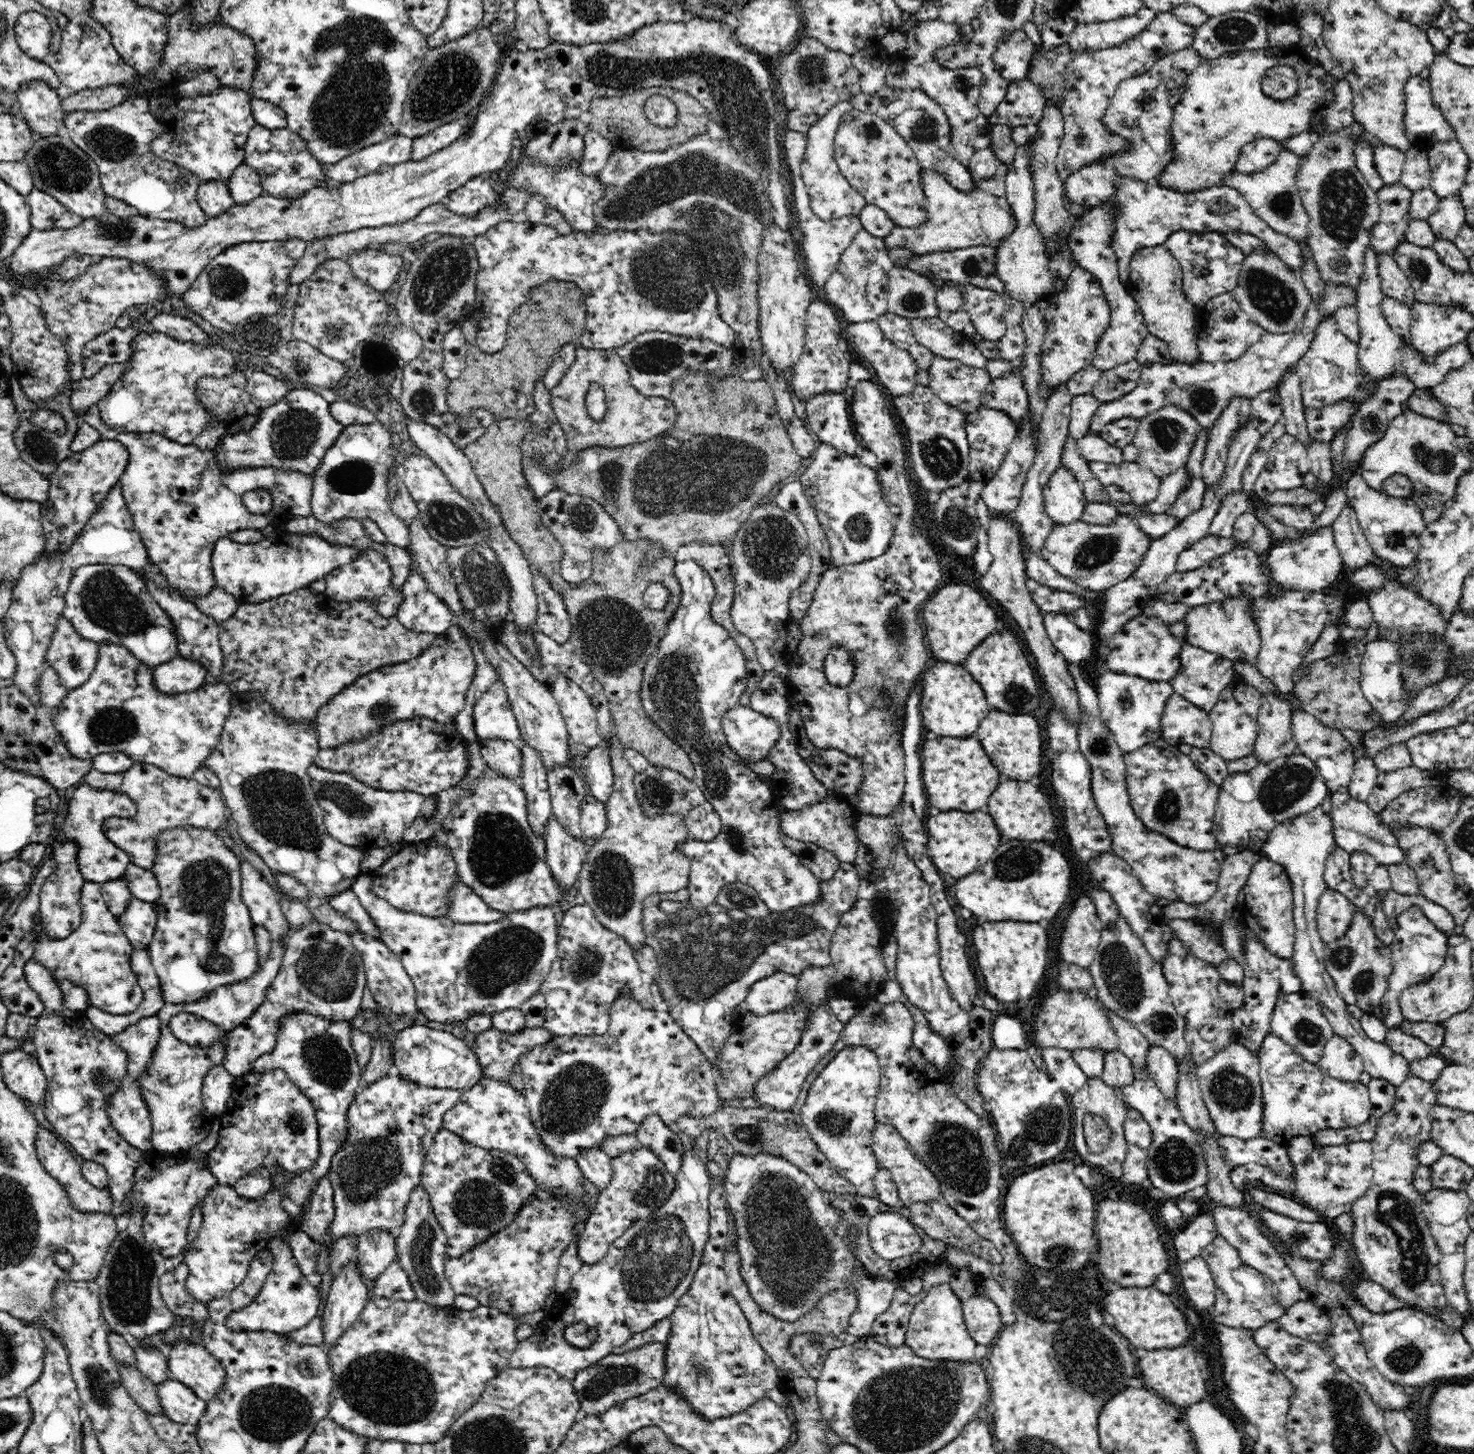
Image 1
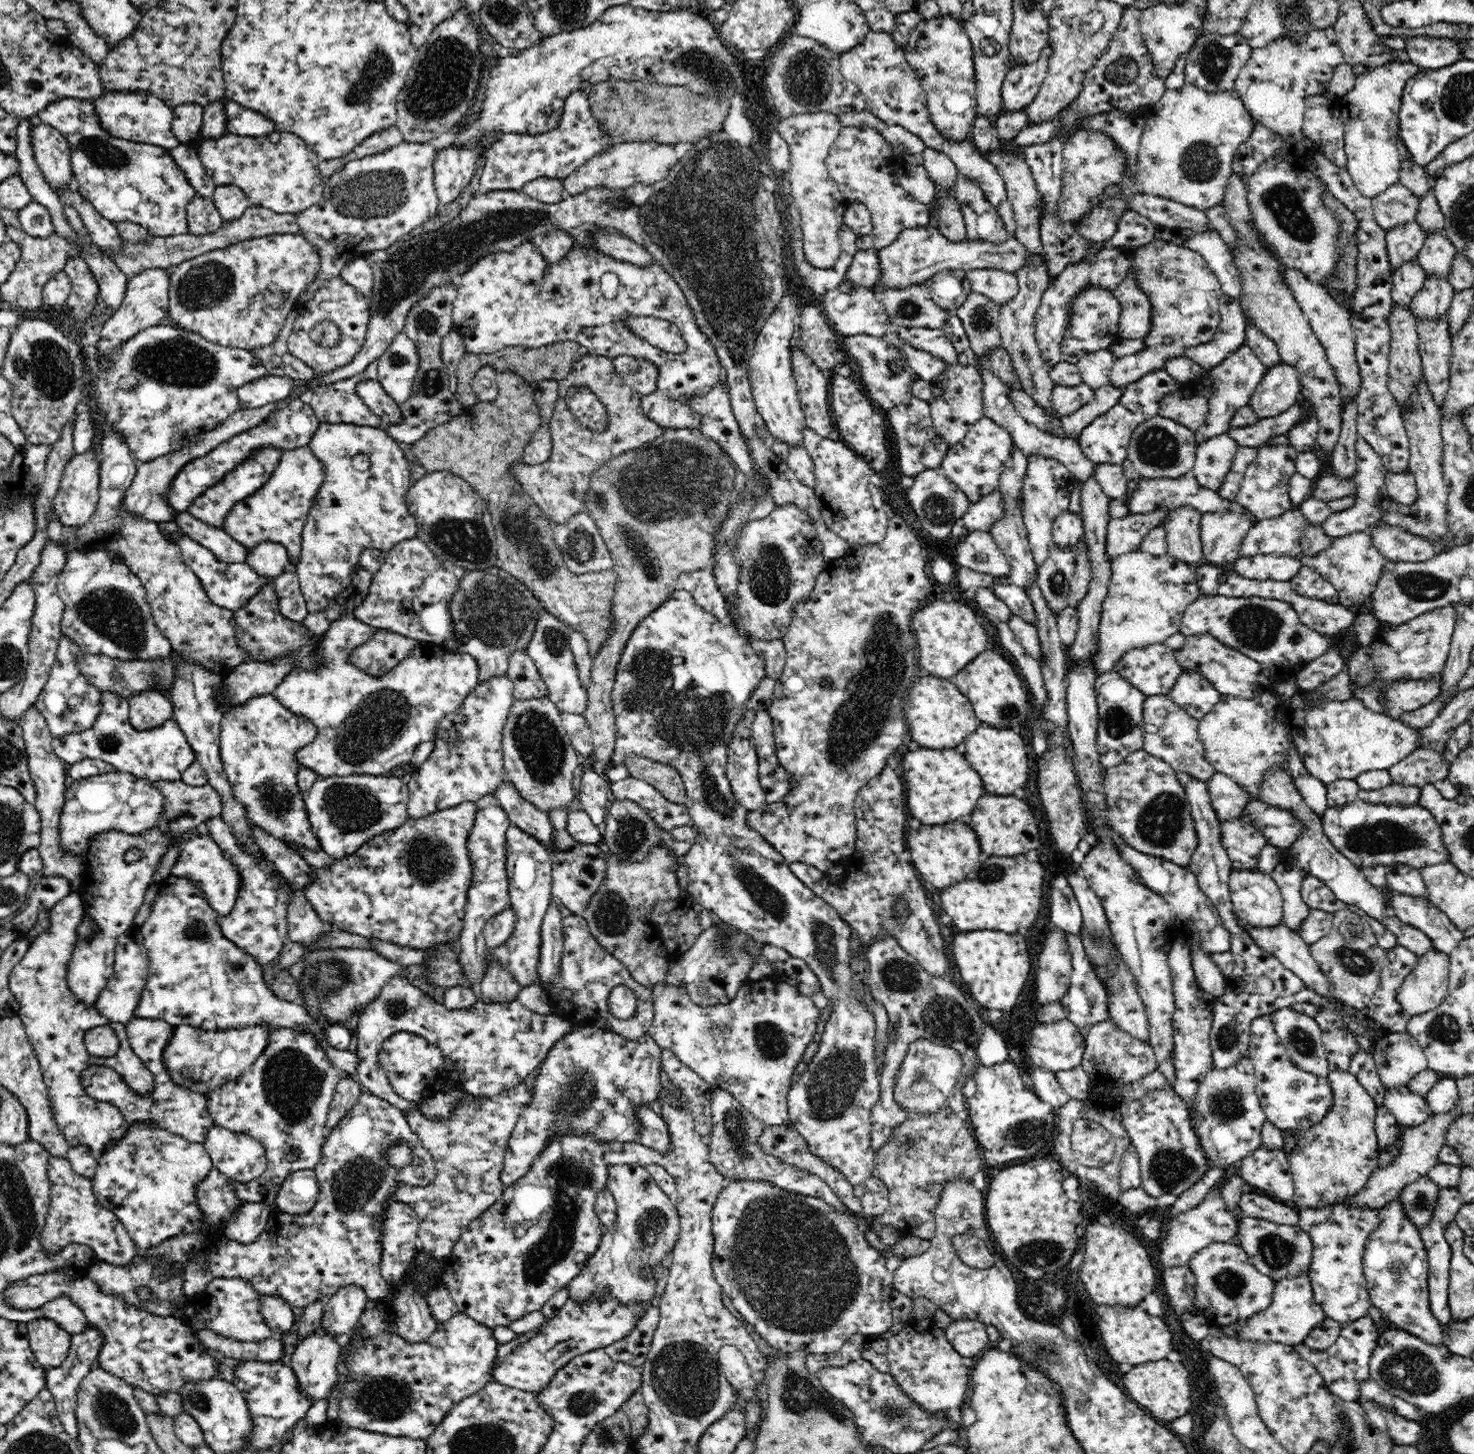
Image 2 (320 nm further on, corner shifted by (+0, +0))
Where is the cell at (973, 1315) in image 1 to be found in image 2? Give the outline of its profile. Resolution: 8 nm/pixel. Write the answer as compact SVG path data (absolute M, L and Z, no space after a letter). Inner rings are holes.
M956 1320L944 1330L946 1339L964 1358L977 1359L991 1346L986 1324L979 1320Z

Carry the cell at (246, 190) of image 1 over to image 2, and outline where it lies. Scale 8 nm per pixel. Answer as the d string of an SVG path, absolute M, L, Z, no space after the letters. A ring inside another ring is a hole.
M220 185L214 189L212 199L218 214L223 220L238 220L253 204L248 197L234 185Z

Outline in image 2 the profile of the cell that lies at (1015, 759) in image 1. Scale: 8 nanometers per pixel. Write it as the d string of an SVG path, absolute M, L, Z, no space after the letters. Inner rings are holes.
M984 723L965 739L964 757L983 780L985 793L1011 796L1017 788L1028 782L1028 774L1035 769L1035 758L1027 755L1026 744L1012 729L992 728Z

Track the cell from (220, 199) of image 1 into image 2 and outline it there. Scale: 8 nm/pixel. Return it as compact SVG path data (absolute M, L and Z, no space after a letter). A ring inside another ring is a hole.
M195 196L187 204L186 212L189 233L196 236L216 232L224 222L216 210L212 197Z

